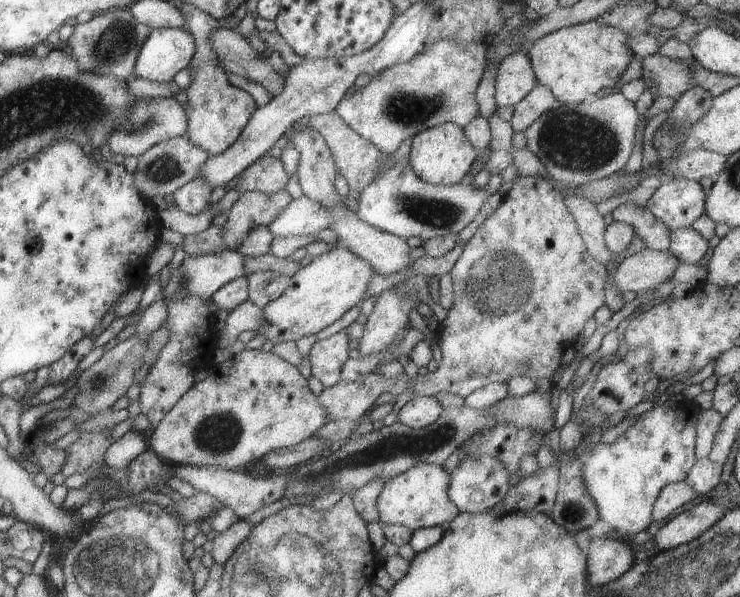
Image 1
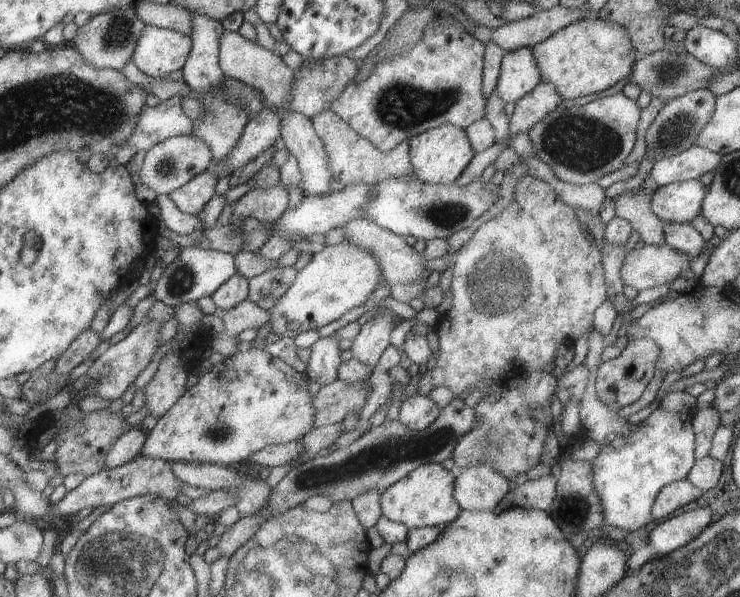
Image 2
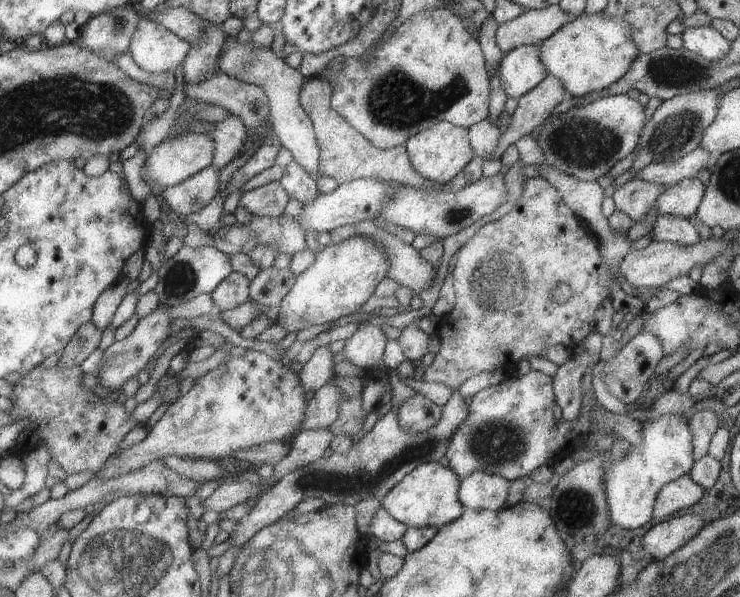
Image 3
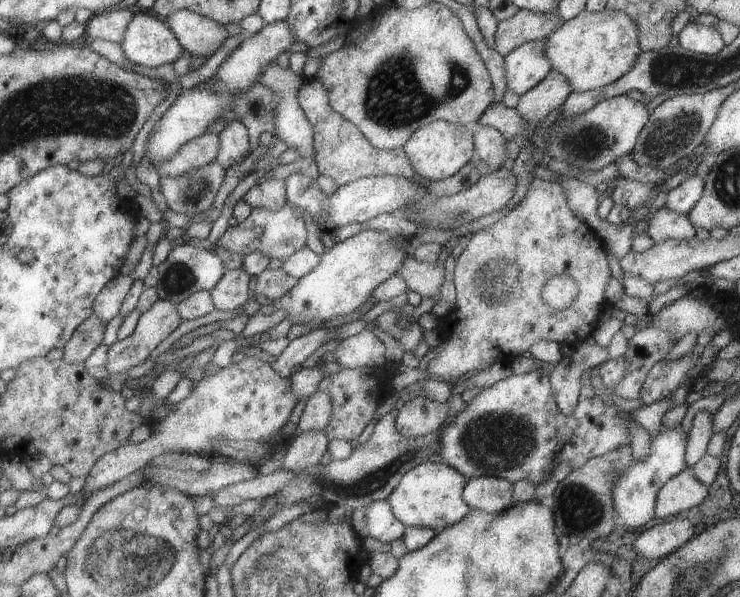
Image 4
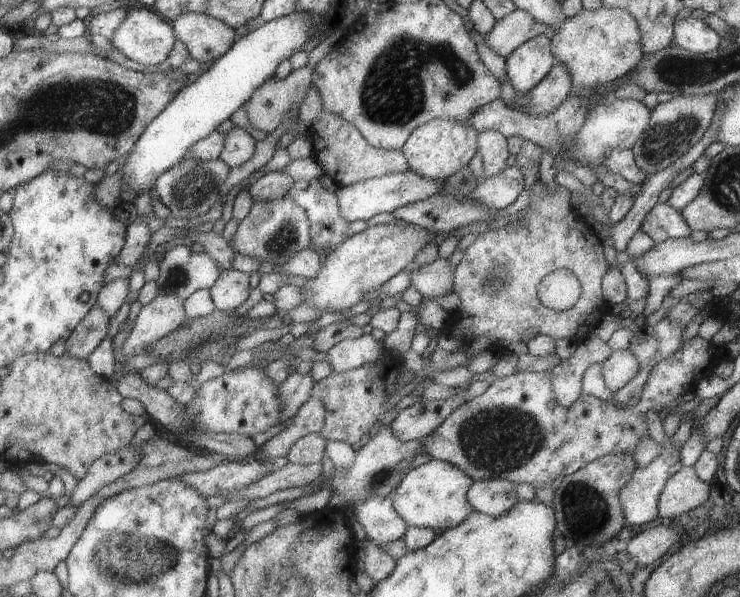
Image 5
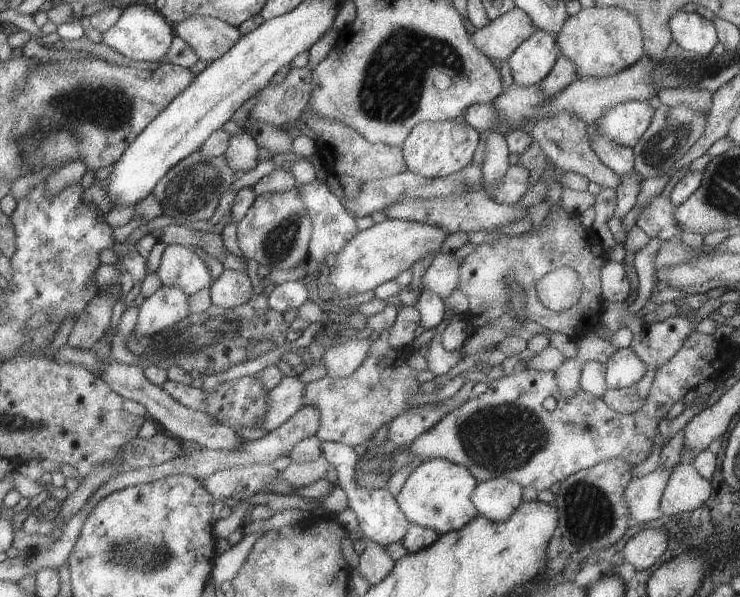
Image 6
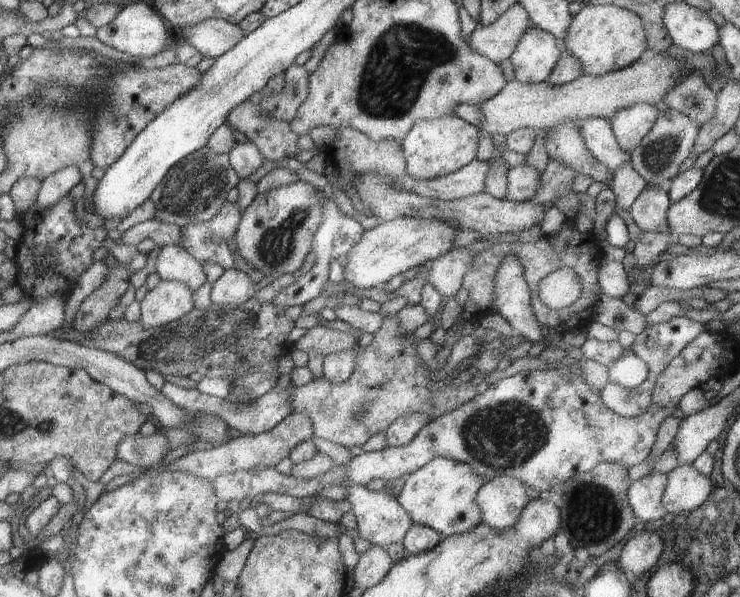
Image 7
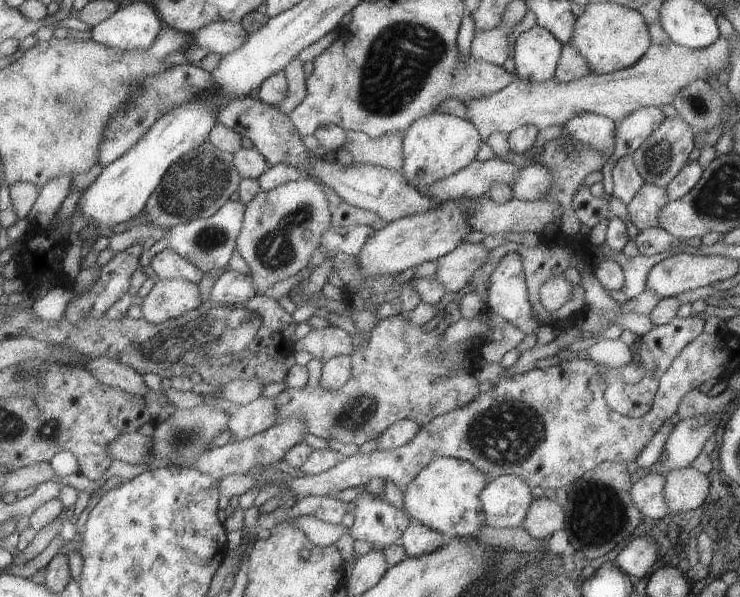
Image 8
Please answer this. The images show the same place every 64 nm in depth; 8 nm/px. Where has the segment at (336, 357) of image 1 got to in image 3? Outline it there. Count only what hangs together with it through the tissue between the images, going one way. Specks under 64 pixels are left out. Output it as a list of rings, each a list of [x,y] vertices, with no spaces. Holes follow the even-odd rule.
[[[321,345],[310,360],[303,365],[303,370],[298,376],[306,392],[316,392],[335,378],[334,356],[335,354],[330,352],[329,345]]]

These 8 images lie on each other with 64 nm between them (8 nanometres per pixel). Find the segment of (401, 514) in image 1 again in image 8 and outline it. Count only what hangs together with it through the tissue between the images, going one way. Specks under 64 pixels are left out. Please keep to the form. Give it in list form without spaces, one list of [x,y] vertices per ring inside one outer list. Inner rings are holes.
[[[438,457],[406,486],[404,509],[418,523],[440,531],[448,539],[472,537],[486,525],[486,516],[480,502],[480,492],[489,483],[488,476],[468,460]]]

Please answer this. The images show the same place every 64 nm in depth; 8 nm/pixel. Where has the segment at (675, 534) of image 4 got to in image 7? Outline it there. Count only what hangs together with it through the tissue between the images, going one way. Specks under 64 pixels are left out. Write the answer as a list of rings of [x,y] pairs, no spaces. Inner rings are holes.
[[[642,532],[634,536],[624,545],[619,556],[619,568],[634,572],[637,577],[652,569],[662,554],[664,542],[656,532]]]

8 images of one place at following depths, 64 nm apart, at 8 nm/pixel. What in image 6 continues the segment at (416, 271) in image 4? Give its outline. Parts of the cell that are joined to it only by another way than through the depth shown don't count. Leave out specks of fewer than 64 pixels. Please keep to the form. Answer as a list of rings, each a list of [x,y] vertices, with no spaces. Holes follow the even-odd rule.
[[[455,252],[440,253],[435,256],[432,264],[426,270],[426,274],[415,285],[421,289],[422,293],[424,290],[432,290],[440,298],[448,298],[458,288],[462,262],[464,260],[457,258]]]

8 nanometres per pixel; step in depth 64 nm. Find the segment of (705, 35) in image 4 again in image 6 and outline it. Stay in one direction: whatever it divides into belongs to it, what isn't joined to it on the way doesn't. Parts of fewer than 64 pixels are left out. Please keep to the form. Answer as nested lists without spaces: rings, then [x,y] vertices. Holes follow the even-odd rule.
[[[680,8],[668,20],[673,41],[684,50],[694,55],[707,55],[719,42],[716,28],[712,21],[707,20],[696,11],[685,12]]]

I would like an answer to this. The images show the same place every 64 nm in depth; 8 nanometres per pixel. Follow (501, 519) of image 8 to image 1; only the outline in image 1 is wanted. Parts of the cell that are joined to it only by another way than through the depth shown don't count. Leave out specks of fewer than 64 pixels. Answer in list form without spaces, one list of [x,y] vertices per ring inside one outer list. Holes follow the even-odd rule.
[[[482,454],[480,458],[466,456],[450,474],[448,496],[458,506],[460,512],[466,513],[482,513],[490,510],[503,500],[514,482],[506,466],[498,458],[487,454]]]

